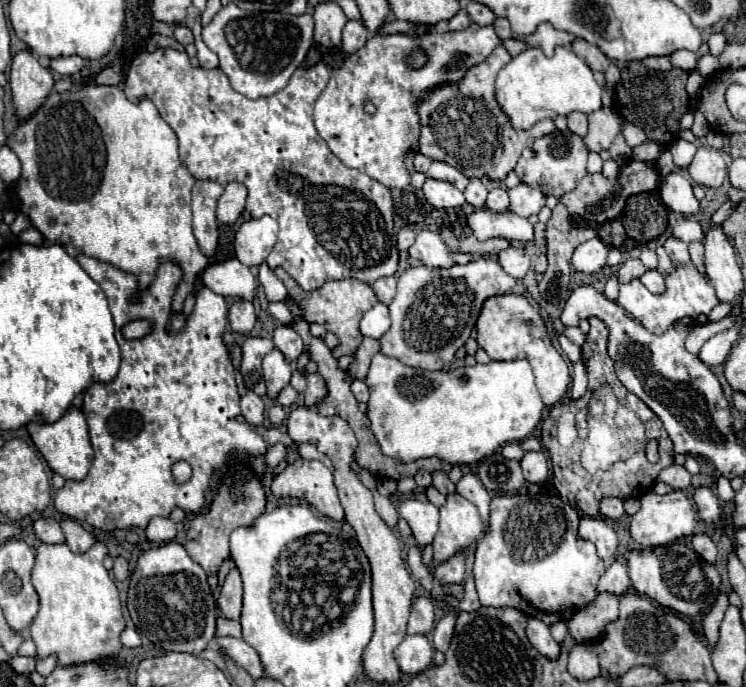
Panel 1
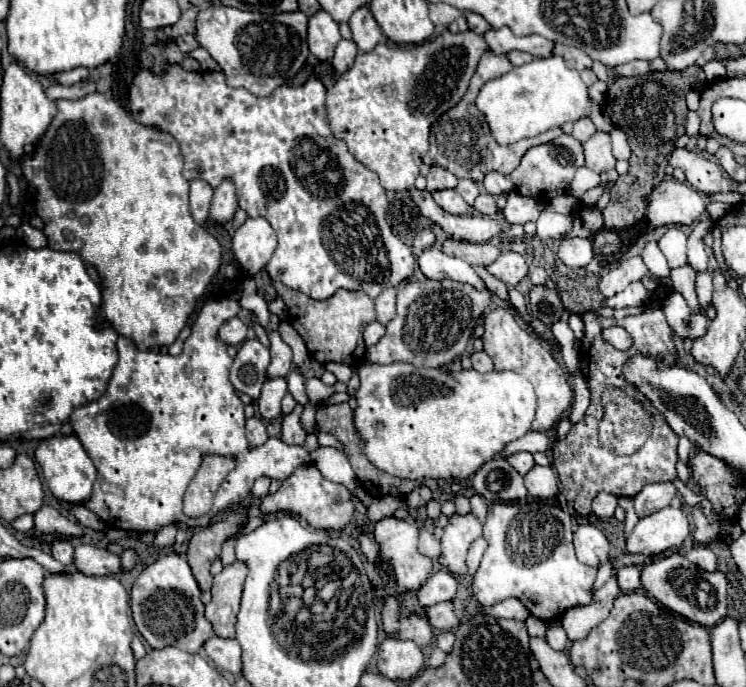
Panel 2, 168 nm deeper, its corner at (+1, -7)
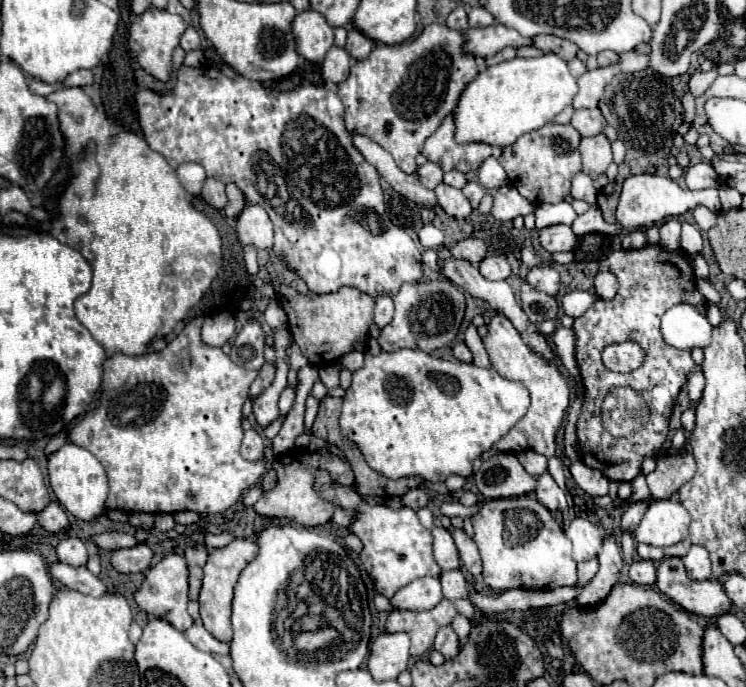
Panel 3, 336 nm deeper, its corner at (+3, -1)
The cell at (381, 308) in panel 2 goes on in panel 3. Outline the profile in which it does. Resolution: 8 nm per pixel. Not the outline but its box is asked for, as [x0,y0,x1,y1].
[375,296,393,328]

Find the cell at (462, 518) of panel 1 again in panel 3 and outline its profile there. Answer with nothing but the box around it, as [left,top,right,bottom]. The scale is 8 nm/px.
[453,530,481,578]

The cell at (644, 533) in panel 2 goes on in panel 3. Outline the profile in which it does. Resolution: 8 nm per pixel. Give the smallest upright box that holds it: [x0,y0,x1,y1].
[635,500,689,546]

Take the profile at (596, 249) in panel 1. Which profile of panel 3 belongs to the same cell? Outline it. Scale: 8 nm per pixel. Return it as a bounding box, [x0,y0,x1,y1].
[539,224,577,252]

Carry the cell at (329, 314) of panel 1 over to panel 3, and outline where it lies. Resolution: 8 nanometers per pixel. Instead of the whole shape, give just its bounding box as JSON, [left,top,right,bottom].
[277,284,375,366]

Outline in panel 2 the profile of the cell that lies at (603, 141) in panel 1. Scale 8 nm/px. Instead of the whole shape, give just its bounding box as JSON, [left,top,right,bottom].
[585,132,615,172]

